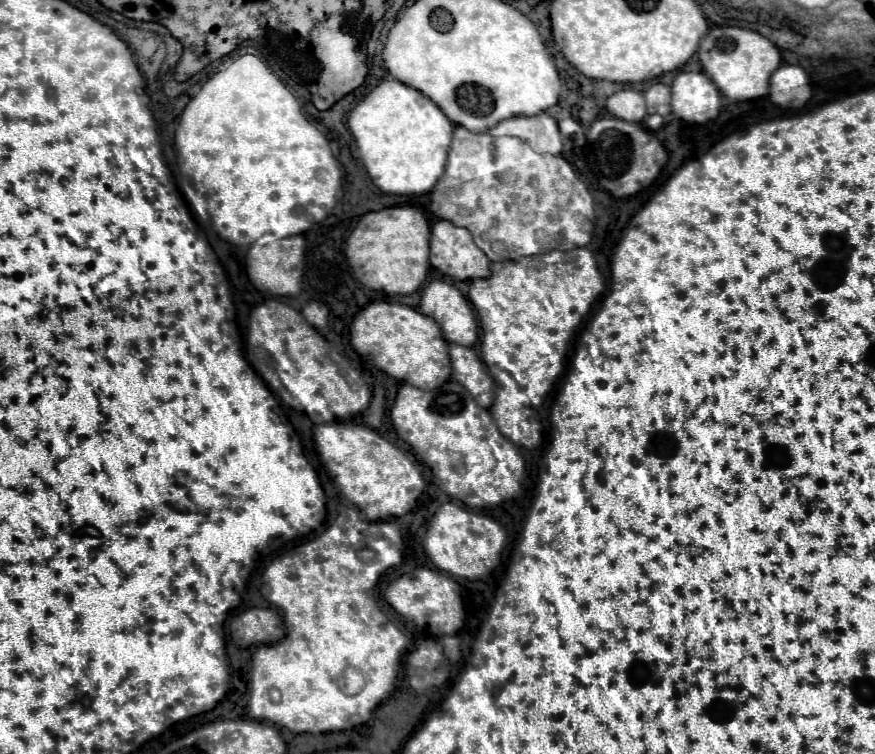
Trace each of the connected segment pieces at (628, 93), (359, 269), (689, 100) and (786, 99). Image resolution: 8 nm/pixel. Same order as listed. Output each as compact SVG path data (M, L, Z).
M623 89L613 93L607 99L607 111L623 121L633 121L633 123L641 123L643 117L647 115L643 95L633 89Z
M387 207L381 211L373 211L361 217L361 221L357 223L355 231L349 235L347 245L345 245L345 257L357 277L359 283L363 283L369 289L375 291L385 291L387 295L409 295L415 293L429 271L429 235L431 235L431 227L427 217L423 215L423 211L415 209L415 207Z
M683 71L671 85L671 111L687 123L707 123L719 115L719 91L715 83L693 71Z
M783 63L769 81L769 99L783 109L801 109L811 97L807 75L797 65Z

